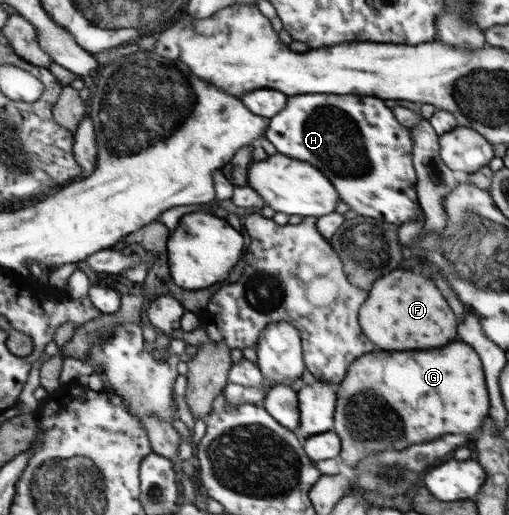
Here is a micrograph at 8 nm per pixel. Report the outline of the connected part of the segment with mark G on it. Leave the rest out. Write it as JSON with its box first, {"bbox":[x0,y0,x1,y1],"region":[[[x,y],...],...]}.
{"bbox":[333,342,490,469],"region":[[[452,342],[444,350],[364,354],[339,383],[333,430],[342,439],[338,460],[345,469],[356,467],[366,450],[402,450],[442,434],[470,434],[490,412],[480,358],[464,342]]]}

